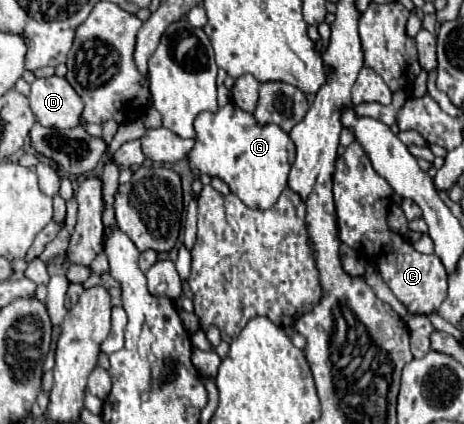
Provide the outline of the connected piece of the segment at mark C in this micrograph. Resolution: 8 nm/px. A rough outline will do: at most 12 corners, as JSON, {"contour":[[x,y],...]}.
{"contour":[[359,142],[333,174],[339,238],[397,300],[431,314],[447,270],[389,230],[393,188]]}

